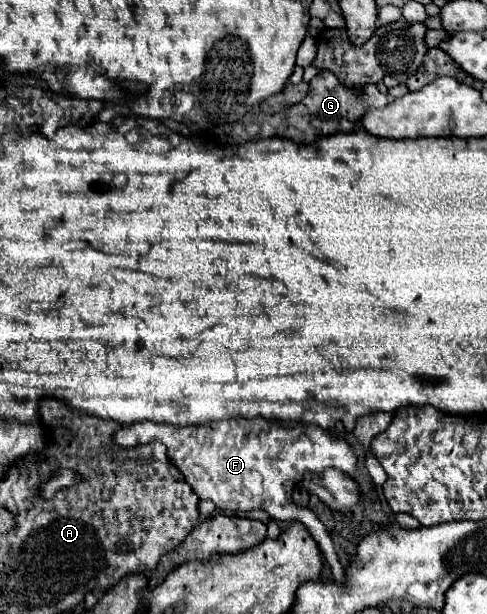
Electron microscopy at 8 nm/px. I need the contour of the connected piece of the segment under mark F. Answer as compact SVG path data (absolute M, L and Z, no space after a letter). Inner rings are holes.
M264 418L256 420L222 420L208 426L188 426L178 428L172 424L142 422L132 424L130 428L120 428L114 432L114 442L124 448L134 448L140 442L162 442L168 448L168 458L184 474L186 482L196 490L202 500L212 500L218 510L256 510L262 508L270 518L278 522L298 520L302 522L314 540L320 544L326 562L328 562L333 580L342 586L345 582L344 568L340 564L334 543L330 540L324 524L318 518L312 518L308 508L298 508L294 504L292 492L302 482L305 472L320 472L326 468L336 468L344 474L354 476L358 470L358 460L346 440L342 440L330 431L320 430L318 426L300 426L292 428L276 426Z

